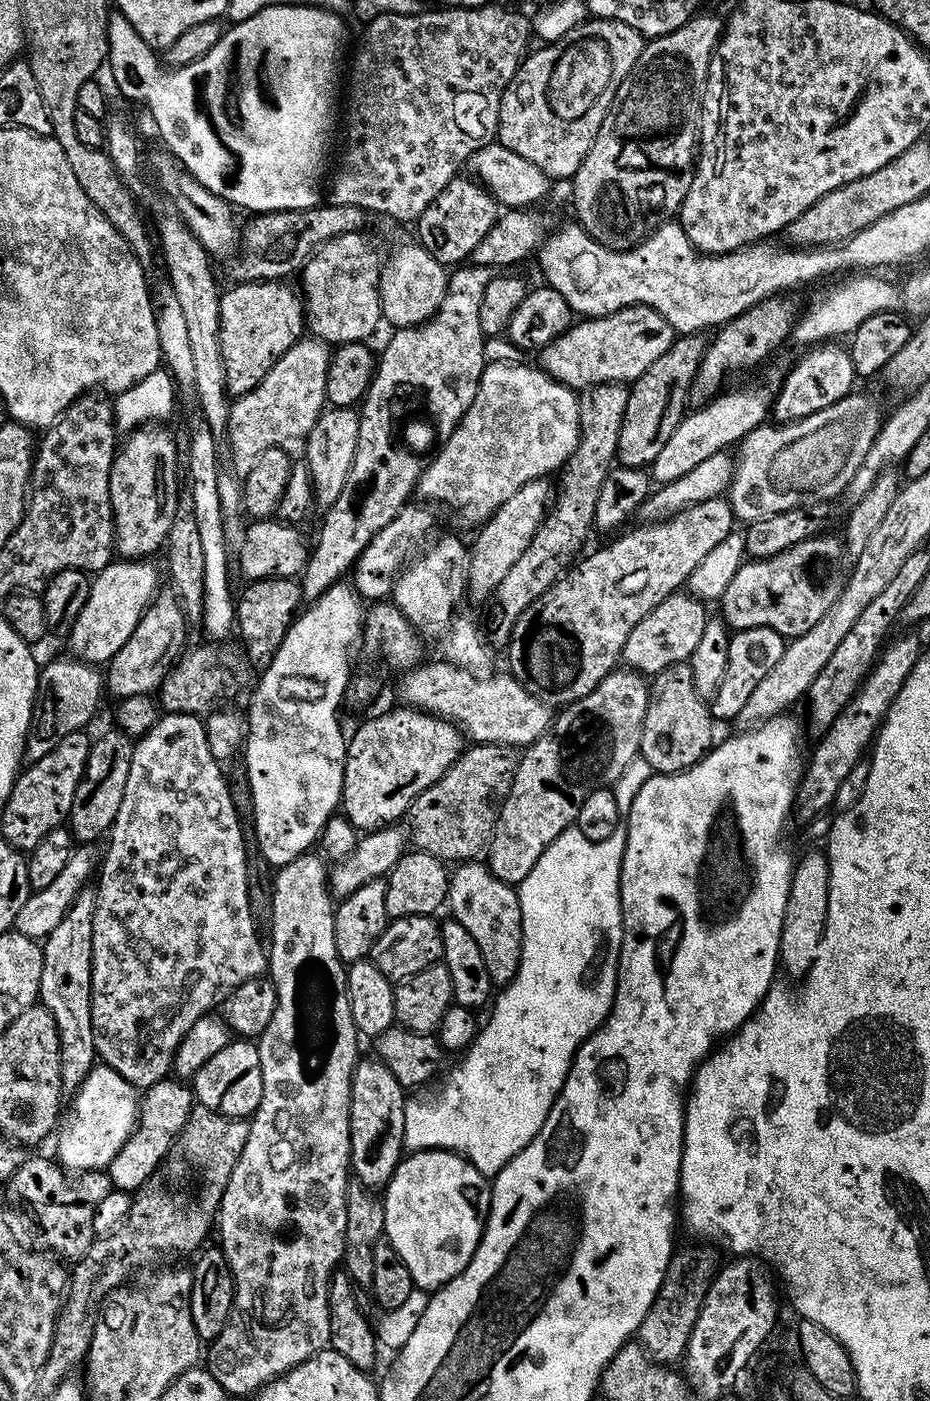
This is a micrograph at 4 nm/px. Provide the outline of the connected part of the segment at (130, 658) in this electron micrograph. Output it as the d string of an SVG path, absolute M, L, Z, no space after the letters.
M161 593L144 613L138 630L131 636L130 642L113 658L106 670L106 688L109 695L125 700L138 695L151 695L164 682L165 666L163 658L174 648L183 644L186 638L187 613L181 601L173 594Z

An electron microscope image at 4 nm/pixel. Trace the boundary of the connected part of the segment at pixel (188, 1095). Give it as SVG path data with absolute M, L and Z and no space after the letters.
M174 1078L163 1080L161 1084L156 1084L143 1093L138 1129L133 1132L128 1139L128 1145L120 1151L112 1164L116 1168L116 1178L112 1181L115 1191L136 1194L153 1179L156 1168L166 1158L172 1144L187 1126L193 1109L193 1089L187 1083Z

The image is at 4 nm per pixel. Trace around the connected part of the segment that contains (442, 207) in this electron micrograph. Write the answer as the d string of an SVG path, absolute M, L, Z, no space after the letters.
M457 178L438 194L438 198L422 214L418 222L420 228L419 243L424 245L424 249L437 261L445 266L458 266L465 263L482 246L482 238L494 230L494 226L499 222L502 215L501 205L495 196L475 179Z

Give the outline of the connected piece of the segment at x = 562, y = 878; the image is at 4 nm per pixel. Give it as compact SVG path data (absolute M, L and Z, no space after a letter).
M621 822L618 830L610 834L602 842L594 843L586 834L582 834L579 826L567 828L555 842L544 851L542 858L538 858L538 866L530 870L530 874L518 886L520 905L522 906L522 926L524 927L524 949L522 962L516 972L516 979L503 989L504 992L495 997L492 1017L488 1025L479 1029L476 1043L468 1049L464 1060L448 1076L444 1089L437 1094L436 1100L412 1100L406 1104L406 1130L404 1138L407 1147L412 1150L451 1150L458 1156L464 1157L480 1171L485 1178L495 1178L508 1163L540 1133L550 1110L556 1105L556 1098L563 1090L572 1069L572 1062L576 1058L576 1051L590 1039L603 1024L608 1021L612 1007L616 1001L616 986L618 983L618 969L620 967L620 951L624 945L624 911L620 901L620 875L624 865L624 851L628 845L628 826Z

